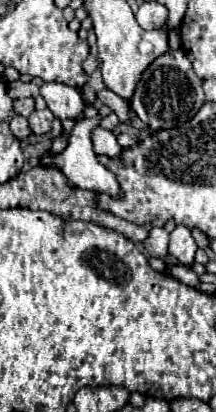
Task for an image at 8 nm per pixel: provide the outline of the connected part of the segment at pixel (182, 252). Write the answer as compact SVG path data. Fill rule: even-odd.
M178 225L172 233L170 233L170 243L168 243L168 251L170 255L174 255L178 261L182 263L192 263L194 261L194 253L196 253L198 245L190 233L188 227Z

